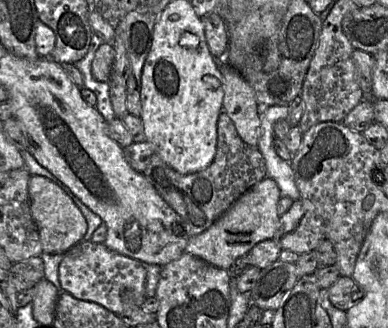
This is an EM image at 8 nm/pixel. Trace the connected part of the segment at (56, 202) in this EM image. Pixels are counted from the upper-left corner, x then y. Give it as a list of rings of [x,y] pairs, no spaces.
[[[32,175],[28,181],[28,194],[31,215],[37,226],[44,253],[65,253],[82,241],[87,231],[87,221],[62,188],[44,176]]]

